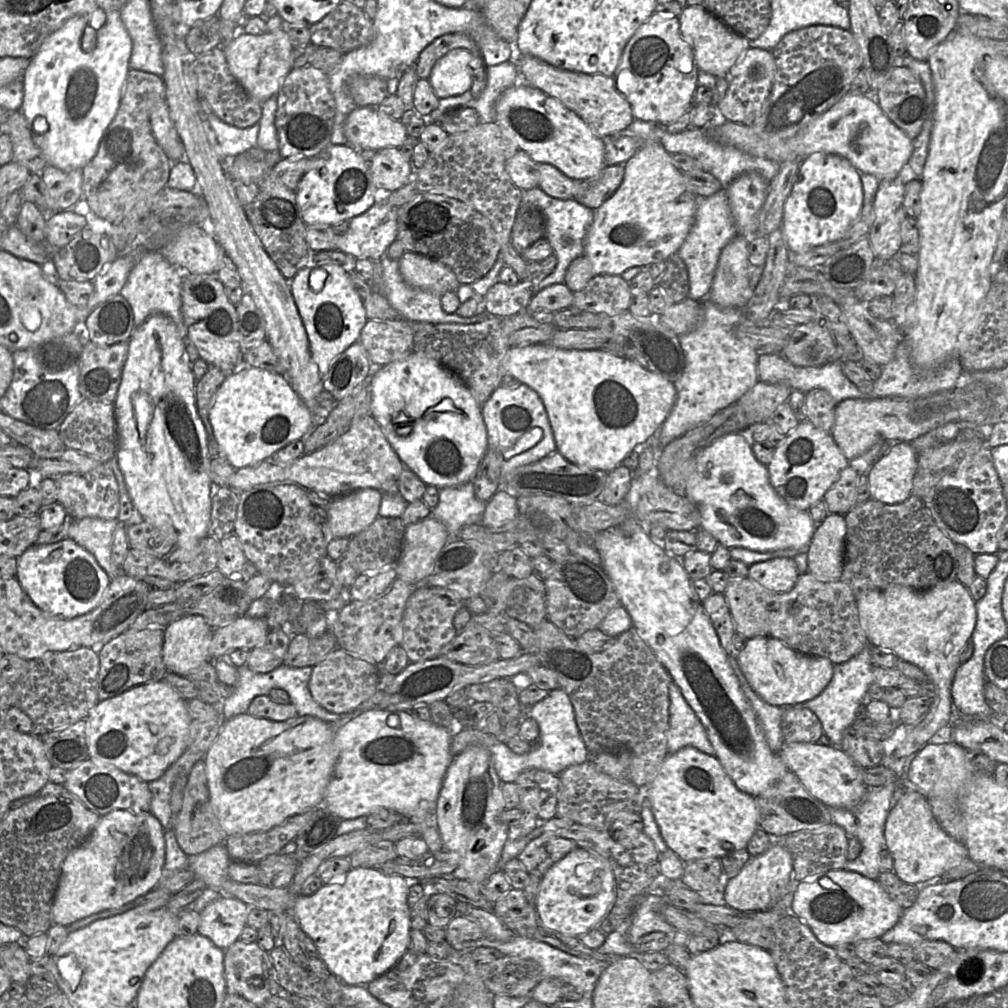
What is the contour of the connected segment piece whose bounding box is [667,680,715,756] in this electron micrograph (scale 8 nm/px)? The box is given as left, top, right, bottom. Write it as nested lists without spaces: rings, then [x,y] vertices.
[[[673,680],[669,683],[669,730],[668,754],[684,747],[715,756],[715,750],[707,737],[706,730],[693,709],[683,697]]]

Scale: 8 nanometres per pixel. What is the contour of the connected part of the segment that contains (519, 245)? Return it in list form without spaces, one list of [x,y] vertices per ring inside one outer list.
[[[521,204],[511,233],[514,249],[521,254],[535,241],[544,238],[546,226],[547,218],[541,208],[532,204]]]

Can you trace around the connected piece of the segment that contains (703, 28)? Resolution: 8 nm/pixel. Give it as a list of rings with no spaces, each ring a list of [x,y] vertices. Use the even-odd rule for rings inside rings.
[[[687,5],[678,19],[681,33],[693,49],[698,69],[715,77],[727,76],[729,70],[750,48],[750,40],[731,30],[723,21],[700,6]]]

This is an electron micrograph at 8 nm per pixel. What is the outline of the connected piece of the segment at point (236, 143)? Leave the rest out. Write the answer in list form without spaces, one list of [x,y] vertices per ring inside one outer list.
[[[200,97],[200,105],[206,113],[211,130],[216,136],[222,151],[222,158],[233,158],[257,146],[259,123],[247,128],[238,128],[219,119],[206,99]]]

